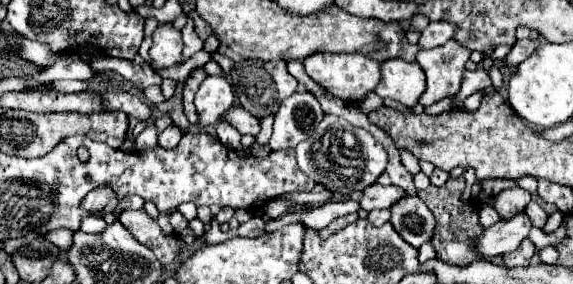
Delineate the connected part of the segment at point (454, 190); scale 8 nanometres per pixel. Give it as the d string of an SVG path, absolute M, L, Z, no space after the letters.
M450 178L444 186L428 186L426 190L418 190L416 194L424 200L424 204L430 208L430 212L436 218L436 228L434 228L434 236L432 236L432 246L436 252L436 258L440 258L442 262L450 262L456 264L456 254L450 254L450 240L452 242L470 242L472 238L476 238L478 234L482 234L482 226L478 222L478 200L468 200L462 202L462 192L464 192L464 178Z

